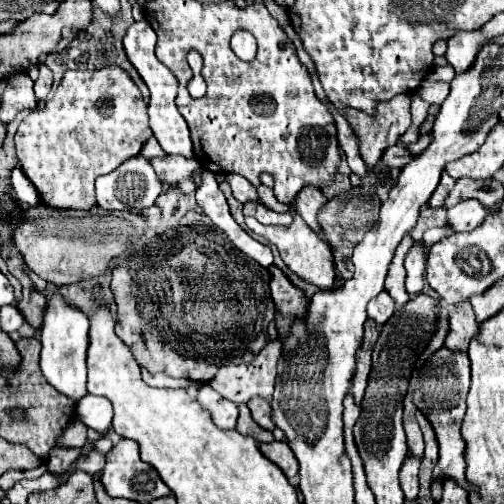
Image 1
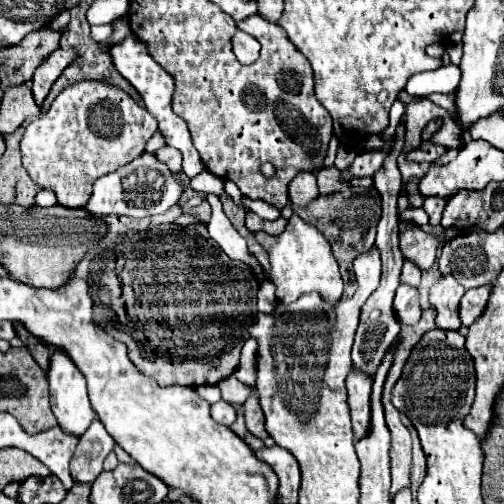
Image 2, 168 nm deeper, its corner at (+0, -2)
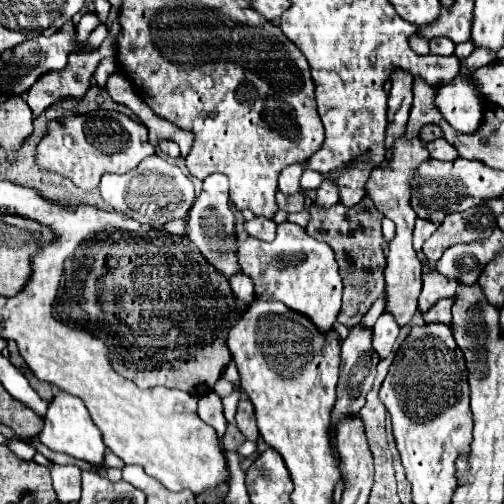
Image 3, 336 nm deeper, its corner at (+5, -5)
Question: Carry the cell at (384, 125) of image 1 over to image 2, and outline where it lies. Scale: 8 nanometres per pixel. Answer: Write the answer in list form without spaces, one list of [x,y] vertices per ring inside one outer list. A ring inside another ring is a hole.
[[[391,141],[381,151],[367,151],[367,153],[357,155],[357,159],[349,165],[349,169],[341,171],[341,179],[351,181],[355,177],[373,177],[381,169],[383,159],[387,157],[389,149],[391,149]]]

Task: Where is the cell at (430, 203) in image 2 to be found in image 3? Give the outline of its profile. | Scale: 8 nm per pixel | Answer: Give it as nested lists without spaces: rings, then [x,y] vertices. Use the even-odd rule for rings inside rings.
[[[418,218],[416,220],[416,226],[414,226],[414,250],[420,254],[420,250],[422,250],[422,244],[424,244],[424,240],[426,238],[430,238],[434,232],[436,232],[436,224],[434,222],[430,222],[430,220],[422,220],[422,218]]]

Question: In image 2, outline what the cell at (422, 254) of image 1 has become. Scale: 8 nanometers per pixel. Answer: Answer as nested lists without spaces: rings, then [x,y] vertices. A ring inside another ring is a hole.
[[[399,285],[393,301],[393,311],[401,325],[415,325],[421,317],[419,291],[409,285]]]

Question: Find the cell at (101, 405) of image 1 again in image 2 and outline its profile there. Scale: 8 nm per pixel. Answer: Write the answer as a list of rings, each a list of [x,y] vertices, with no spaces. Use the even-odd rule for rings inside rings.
[[[95,419],[87,433],[77,443],[77,449],[71,459],[71,477],[75,483],[93,483],[95,477],[103,471],[103,461],[113,449],[109,433],[105,433],[103,423]]]

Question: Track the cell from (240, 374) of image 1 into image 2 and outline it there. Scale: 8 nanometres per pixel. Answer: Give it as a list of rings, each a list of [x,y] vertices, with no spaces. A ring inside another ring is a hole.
[[[231,375],[227,379],[221,379],[219,389],[223,393],[223,401],[237,403],[237,405],[243,405],[245,399],[251,395],[251,389],[247,385],[243,385],[241,381],[237,381],[235,375]]]

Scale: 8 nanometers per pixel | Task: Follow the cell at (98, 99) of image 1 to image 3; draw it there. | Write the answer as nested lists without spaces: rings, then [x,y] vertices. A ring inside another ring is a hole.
[[[68,112],[66,116],[56,118],[48,124],[48,132],[42,136],[34,152],[34,162],[42,170],[72,180],[80,190],[94,190],[102,174],[124,174],[136,168],[140,160],[154,154],[156,150],[148,144],[146,126],[122,112]]]

